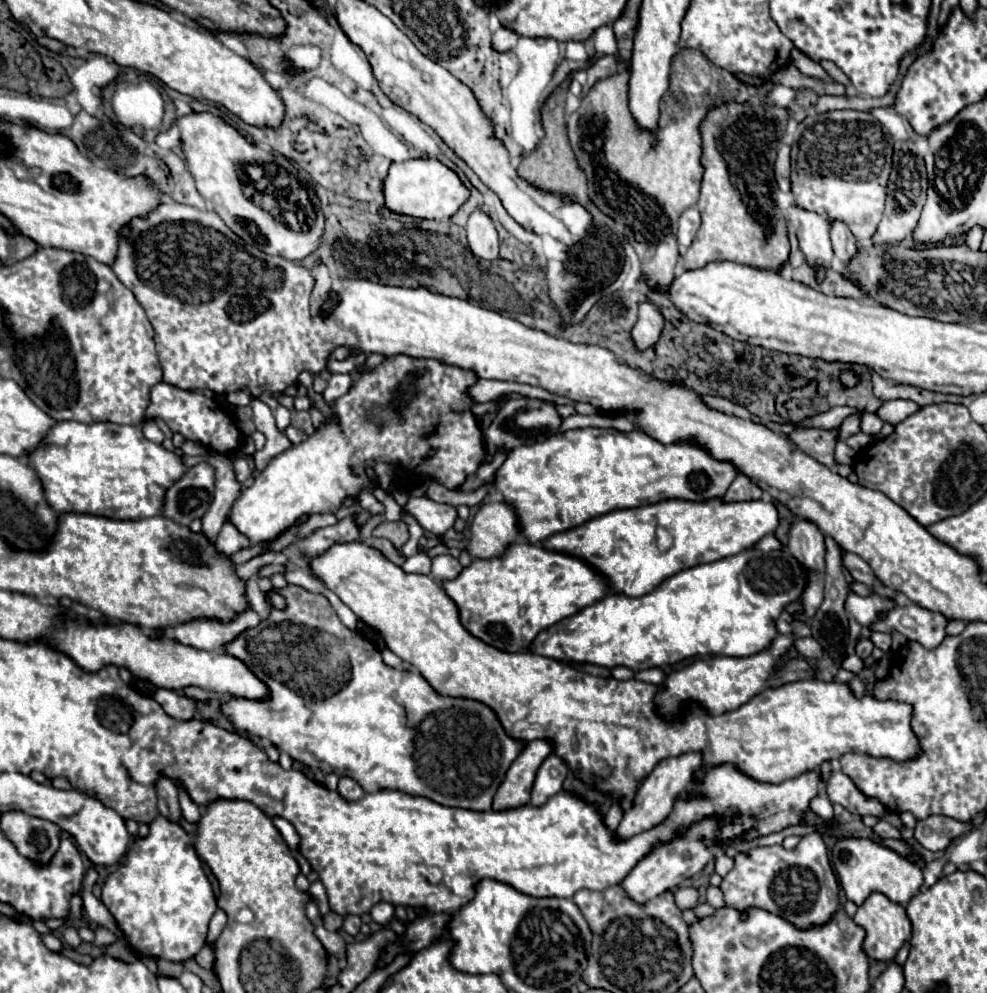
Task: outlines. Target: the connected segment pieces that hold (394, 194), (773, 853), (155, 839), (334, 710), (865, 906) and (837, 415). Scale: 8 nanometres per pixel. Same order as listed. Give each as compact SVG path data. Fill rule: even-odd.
M417 158L391 164L389 174L383 180L383 196L385 196L385 208L395 214L411 218L427 218L427 220L445 220L459 210L459 206L469 198L469 192L461 184L457 174L447 166L443 166L439 160Z
M819 834L803 836L801 842L793 850L785 850L783 846L777 844L777 846L755 848L745 854L739 854L735 858L735 868L723 878L721 890L725 894L727 906L737 908L741 912L741 918L747 916L749 908L763 908L775 916L781 916L783 920L787 920L789 924L793 924L799 930L823 926L839 910L839 882L837 882L837 876L833 874L825 842Z
M157 816L149 824L149 836L137 838L117 870L107 876L101 902L119 924L135 954L171 962L185 962L201 950L207 924L217 910L211 884L189 834L163 816Z
M293 584L279 592L285 596L287 608L273 608L271 616L257 628L245 630L237 640L227 644L227 652L243 660L271 690L269 700L231 698L225 702L221 712L229 716L233 726L251 736L269 740L305 766L321 768L327 774L351 776L365 792L385 788L401 790L443 806L489 812L491 800L503 782L507 768L523 748L521 742L511 740L503 732L493 710L477 700L439 696L421 674L389 668L381 660L379 650L367 638L341 624L325 596L305 592ZM321 632L339 640L343 654L347 656L343 664L315 664L317 636L321 638Z
M873 892L859 908L857 914L853 916L855 924L865 928L865 940L863 940L863 952L871 962L891 962L897 950L909 940L911 936L911 922L907 920L905 908L891 902L887 896Z
M841 406L841 408L831 408L831 412L823 412L819 416L813 416L811 420L805 420L801 426L807 428L839 428L839 424L849 416L849 414L859 414L859 410L853 410L849 406Z

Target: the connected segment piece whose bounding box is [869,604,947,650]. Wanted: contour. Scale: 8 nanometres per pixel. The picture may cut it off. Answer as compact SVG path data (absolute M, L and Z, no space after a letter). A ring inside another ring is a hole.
M907 604L907 606L891 608L889 614L883 620L871 624L869 630L875 632L897 630L905 638L915 640L931 650L943 642L945 626L947 626L947 618L943 614L927 610L919 604Z

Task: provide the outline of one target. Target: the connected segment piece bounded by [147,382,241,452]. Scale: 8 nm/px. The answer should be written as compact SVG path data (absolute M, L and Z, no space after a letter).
M161 382L161 384L153 386L151 404L147 408L147 418L157 418L157 416L163 418L163 422L173 432L183 434L187 440L209 446L211 450L235 452L239 448L241 432L239 432L233 416L223 412L223 408L213 398L207 398L203 394L187 392L187 390L181 390L181 388L175 388L175 386L169 386L169 384Z

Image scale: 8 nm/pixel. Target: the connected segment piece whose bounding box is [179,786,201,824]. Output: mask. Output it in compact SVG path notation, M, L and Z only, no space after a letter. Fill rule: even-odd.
M179 786L179 800L181 800L181 810L183 810L183 818L187 820L187 822L191 822L191 824L197 824L199 822L199 818L201 818L201 808L195 804L195 802L191 802L191 798L185 794L185 790Z

